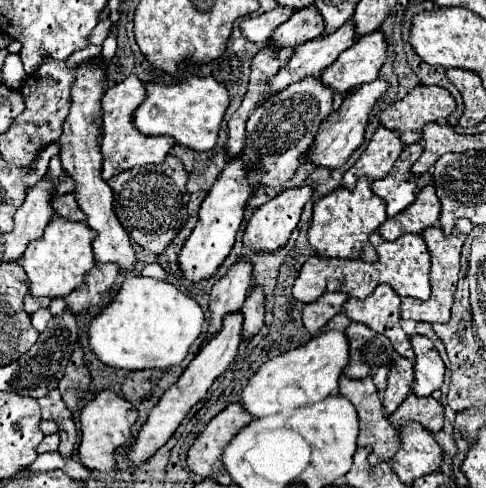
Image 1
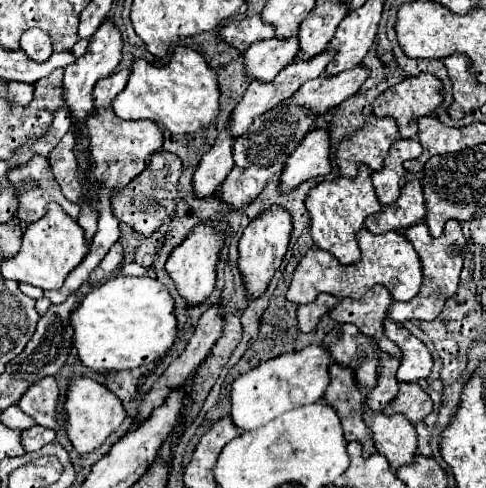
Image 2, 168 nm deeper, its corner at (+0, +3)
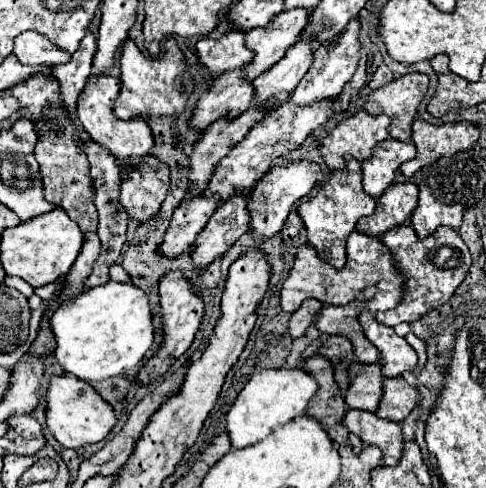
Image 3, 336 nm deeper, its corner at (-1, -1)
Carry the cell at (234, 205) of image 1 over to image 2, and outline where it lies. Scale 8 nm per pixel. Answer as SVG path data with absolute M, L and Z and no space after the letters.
M205 223L205 225L199 225L197 229L193 229L193 233L167 259L165 271L173 279L177 293L185 299L185 303L189 307L203 303L211 295L211 291L215 287L215 265L219 261L221 247L223 247L223 235L219 233L219 223L215 223L215 225Z

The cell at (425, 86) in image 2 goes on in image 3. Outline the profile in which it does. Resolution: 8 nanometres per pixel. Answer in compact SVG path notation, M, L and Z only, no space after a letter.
M410 73L392 83L372 91L364 105L370 115L388 115L392 119L390 137L398 141L410 141L412 121L418 115L418 107L426 97L430 79L424 73Z

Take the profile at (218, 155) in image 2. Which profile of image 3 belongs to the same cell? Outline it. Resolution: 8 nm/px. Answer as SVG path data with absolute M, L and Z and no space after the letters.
M190 193L184 197L184 201L176 207L172 223L166 231L164 243L160 245L160 251L166 257L180 255L188 245L192 245L198 237L198 233L204 229L210 215L216 211L218 201L214 197L190 197Z

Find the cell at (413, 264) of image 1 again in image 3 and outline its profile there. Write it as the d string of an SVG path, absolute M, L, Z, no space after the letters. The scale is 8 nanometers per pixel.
M354 231L346 239L346 251L348 251L346 267L336 271L330 263L318 257L314 247L300 247L296 253L294 267L282 283L282 291L280 291L282 309L288 313L294 313L302 305L302 301L310 297L320 299L322 303L346 305L354 301L366 287L376 287L376 297L370 301L368 311L388 311L388 309L398 307L398 301L402 299L402 293L404 293L404 277L398 271L396 261L390 255L390 249L382 245L380 239Z

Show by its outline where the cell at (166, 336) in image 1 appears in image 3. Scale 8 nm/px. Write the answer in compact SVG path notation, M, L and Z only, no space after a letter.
M114 283L86 289L72 303L52 315L50 327L56 337L56 361L66 373L84 381L102 381L138 367L154 345L152 307L148 295L132 283Z

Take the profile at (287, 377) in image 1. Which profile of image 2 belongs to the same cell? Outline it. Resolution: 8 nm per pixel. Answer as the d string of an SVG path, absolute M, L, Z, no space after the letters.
M309 345L303 351L279 355L275 359L269 359L269 361L261 363L259 367L247 371L245 375L237 377L235 383L233 383L233 391L231 391L231 421L241 431L253 431L253 429L259 429L261 425L269 423L271 419L279 417L285 411L291 411L295 407L303 407L303 405L309 405L309 403L317 403L323 397L323 393L325 393L325 389L329 385L329 373L327 373L329 363L331 363L331 357L325 351L325 347Z

